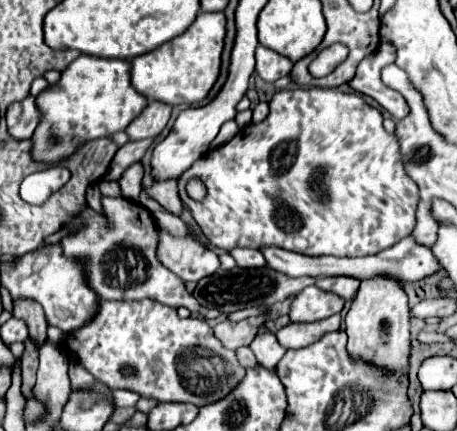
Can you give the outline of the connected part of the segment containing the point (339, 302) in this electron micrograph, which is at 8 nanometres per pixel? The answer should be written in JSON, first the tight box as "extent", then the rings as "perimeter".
{"extent":[288,285,344,323],"perimeter":[[[312,285],[292,299],[288,315],[290,321],[294,323],[310,323],[340,313],[342,307],[344,307],[344,299],[332,293],[324,293],[316,285]]]}

